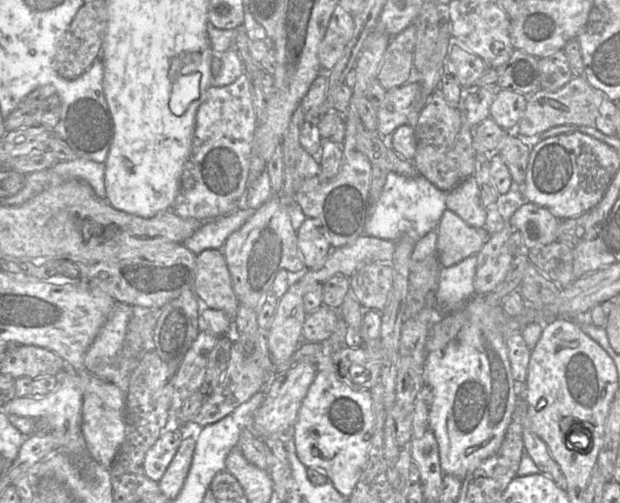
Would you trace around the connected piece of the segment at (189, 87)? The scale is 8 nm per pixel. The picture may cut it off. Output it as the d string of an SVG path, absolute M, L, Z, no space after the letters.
M181 54L179 57L173 59L175 79L173 81L172 92L169 101L171 112L176 116L184 114L191 102L199 98L199 88L201 73L198 71L187 73L186 75L180 74L180 70L187 64L194 64L190 61L190 54Z

